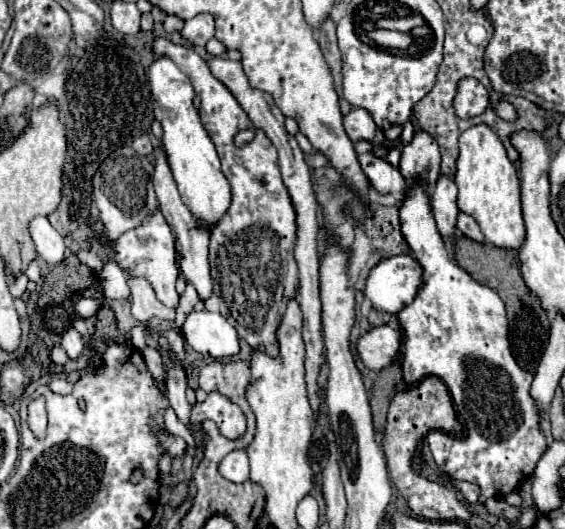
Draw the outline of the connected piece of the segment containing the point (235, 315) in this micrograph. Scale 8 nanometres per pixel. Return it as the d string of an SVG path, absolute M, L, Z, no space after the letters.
M158 38L154 42L154 52L158 56L166 54L172 58L192 80L194 92L202 98L200 118L216 144L222 160L222 172L232 188L232 204L214 224L210 234L210 262L216 264L218 270L224 300L222 306L228 310L226 318L232 322L238 336L254 350L276 358L280 354L276 330L280 328L282 312L286 312L288 302L296 298L300 286L294 258L298 230L296 210L280 176L278 150L262 130L254 130L256 136L252 142L244 146L234 144L234 136L240 130L254 126L232 92L212 76L208 62L202 60L190 46Z

